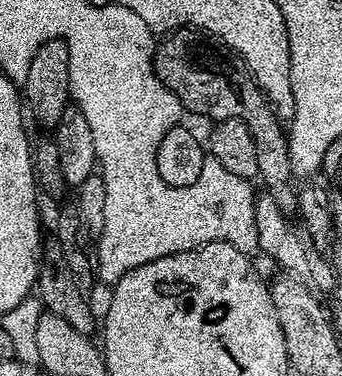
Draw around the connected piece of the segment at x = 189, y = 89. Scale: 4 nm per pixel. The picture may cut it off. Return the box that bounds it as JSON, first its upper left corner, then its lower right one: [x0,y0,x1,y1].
[153,28,299,216]

